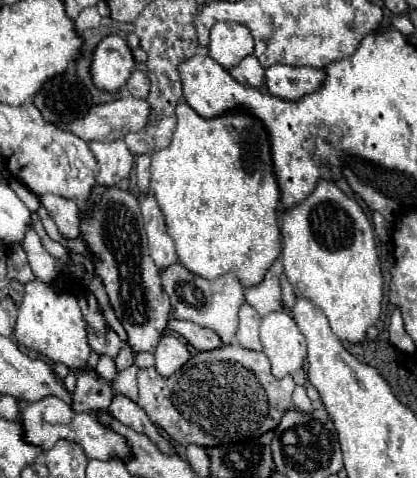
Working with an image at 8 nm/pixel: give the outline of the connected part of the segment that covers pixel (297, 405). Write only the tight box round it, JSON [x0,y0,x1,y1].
[293,387,313,413]

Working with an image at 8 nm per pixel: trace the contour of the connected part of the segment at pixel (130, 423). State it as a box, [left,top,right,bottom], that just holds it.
[107,393,175,455]

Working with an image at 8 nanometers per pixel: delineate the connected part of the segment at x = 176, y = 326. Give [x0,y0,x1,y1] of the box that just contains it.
[169,317,223,351]

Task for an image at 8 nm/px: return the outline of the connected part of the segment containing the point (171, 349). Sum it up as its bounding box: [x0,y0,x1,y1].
[155,335,191,377]

